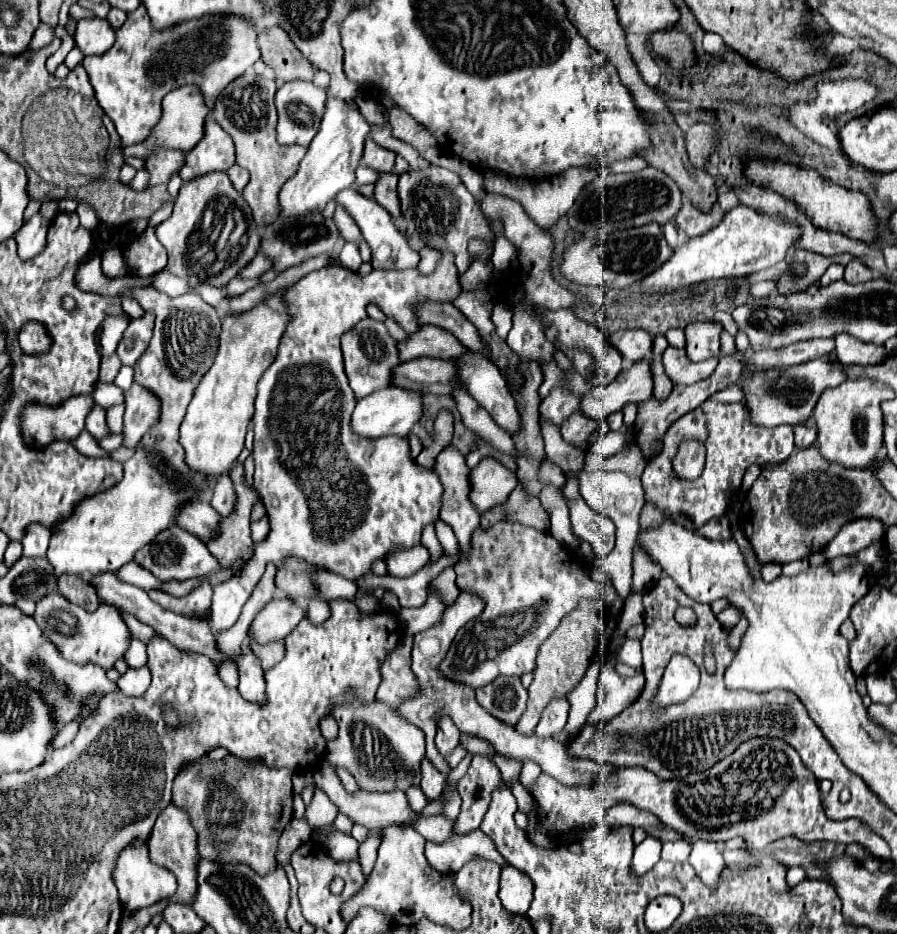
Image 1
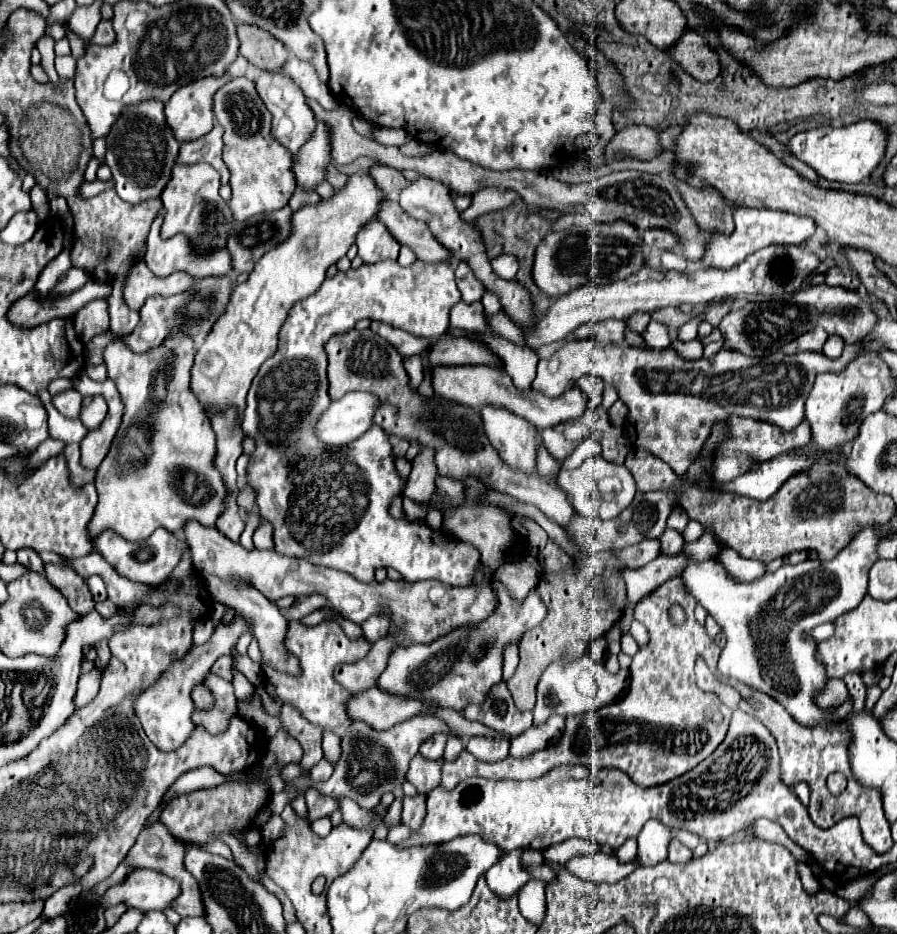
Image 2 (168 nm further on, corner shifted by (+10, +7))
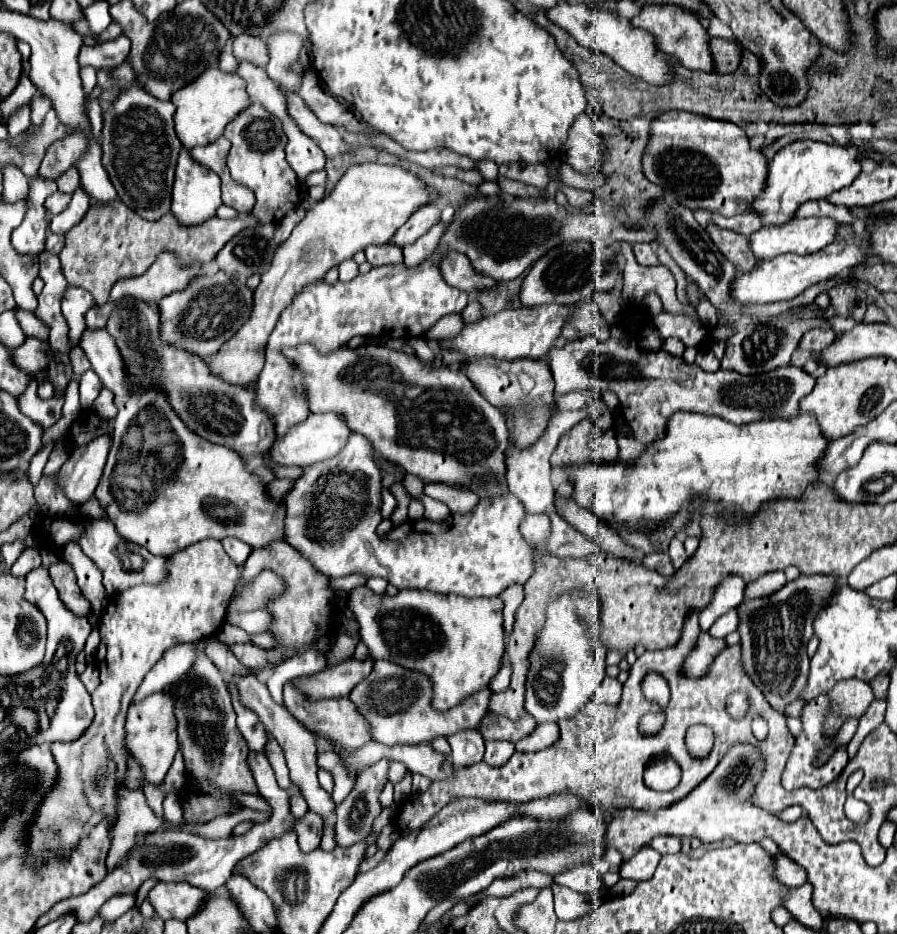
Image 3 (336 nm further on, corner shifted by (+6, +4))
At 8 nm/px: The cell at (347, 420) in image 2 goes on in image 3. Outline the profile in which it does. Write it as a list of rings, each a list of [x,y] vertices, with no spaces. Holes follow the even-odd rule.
[[[308,414],[308,418],[296,426],[292,426],[282,438],[274,440],[274,444],[268,448],[270,466],[310,466],[328,458],[334,458],[342,446],[346,444],[350,436],[350,430],[346,430],[346,424],[336,414]]]

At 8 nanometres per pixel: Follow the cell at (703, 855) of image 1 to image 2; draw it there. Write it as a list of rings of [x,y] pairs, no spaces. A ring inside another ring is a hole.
[[[672,841],[672,843],[670,843],[668,859],[670,859],[672,863],[680,863],[680,865],[684,865],[684,863],[688,863],[692,857],[694,857],[692,851],[690,851],[688,847],[684,847],[682,843],[678,843],[678,841]]]

